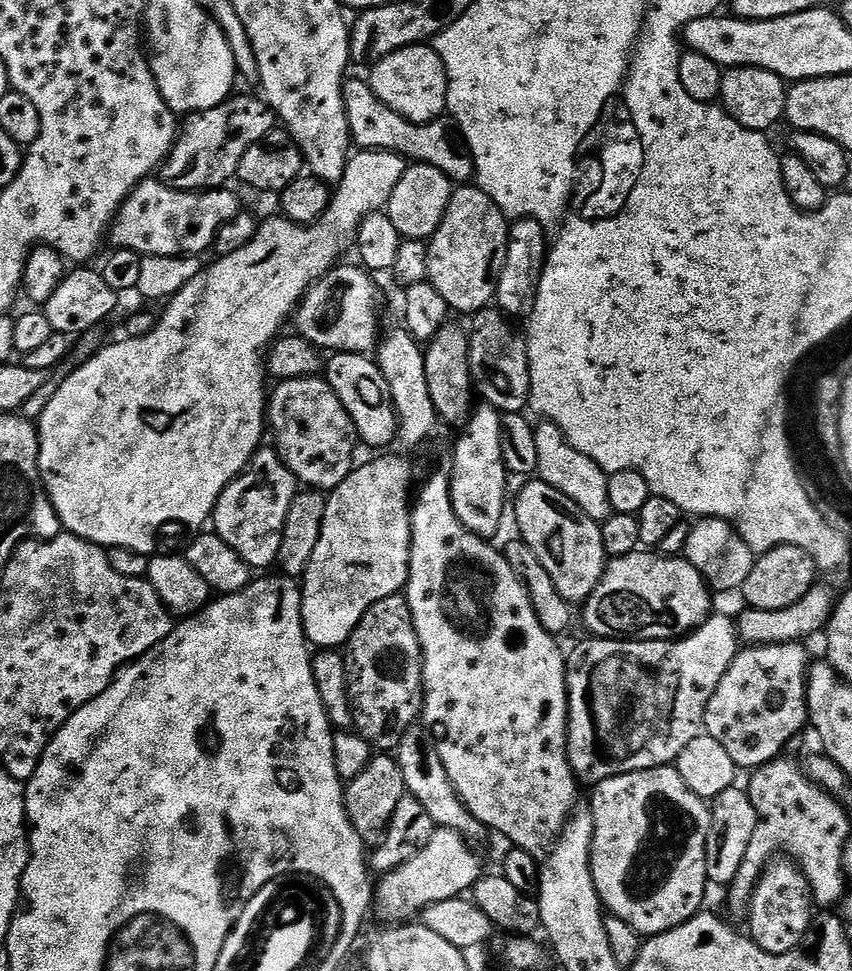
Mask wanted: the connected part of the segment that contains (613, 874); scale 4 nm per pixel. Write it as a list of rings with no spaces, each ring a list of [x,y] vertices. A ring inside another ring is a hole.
[[[665,766],[663,768],[627,772],[621,776],[611,776],[602,781],[602,783],[595,785],[591,792],[590,807],[592,810],[592,821],[594,822],[594,834],[592,835],[592,881],[600,895],[601,905],[611,915],[622,918],[622,922],[626,922],[626,926],[633,928],[642,938],[657,936],[663,932],[674,930],[701,911],[705,907],[704,891],[710,888],[708,871],[706,870],[706,850],[708,849],[708,828],[712,825],[712,813],[706,801],[698,794],[694,794],[694,790],[690,790],[690,786],[686,786],[686,782],[682,782],[682,778],[677,774],[675,767]]]

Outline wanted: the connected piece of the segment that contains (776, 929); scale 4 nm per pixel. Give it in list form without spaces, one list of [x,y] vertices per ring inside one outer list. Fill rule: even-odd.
[[[787,858],[773,859],[752,891],[752,900],[746,909],[747,931],[762,950],[770,954],[786,954],[804,943],[804,936],[814,919],[812,908],[812,888],[804,873]]]

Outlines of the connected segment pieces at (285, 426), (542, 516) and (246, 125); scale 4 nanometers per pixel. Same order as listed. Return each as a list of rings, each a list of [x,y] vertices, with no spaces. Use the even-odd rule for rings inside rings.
[[[319,375],[303,376],[302,378],[294,378],[293,380],[281,380],[275,385],[276,389],[271,389],[270,399],[266,404],[266,416],[270,421],[270,436],[273,436],[274,447],[278,455],[282,458],[282,462],[295,474],[297,481],[301,485],[307,486],[312,490],[334,490],[342,481],[350,475],[354,467],[354,461],[352,461],[352,440],[357,439],[356,429],[353,428],[350,414],[343,408],[342,402],[338,398],[338,394],[329,386],[327,380],[321,378]]]
[[[532,478],[516,496],[516,528],[519,539],[542,562],[546,574],[554,582],[558,594],[569,604],[576,606],[588,599],[588,595],[604,577],[606,557],[602,530],[597,521],[592,520],[570,498],[558,494],[554,486],[545,484],[539,478]]]
[[[238,96],[225,100],[217,108],[189,115],[185,124],[183,121],[172,151],[162,165],[163,179],[171,187],[212,190],[227,185],[224,183],[237,175],[244,151],[277,127],[275,112],[263,99],[251,100],[248,96]]]

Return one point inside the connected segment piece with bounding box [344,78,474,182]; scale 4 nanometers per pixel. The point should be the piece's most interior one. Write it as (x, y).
(373, 126)

